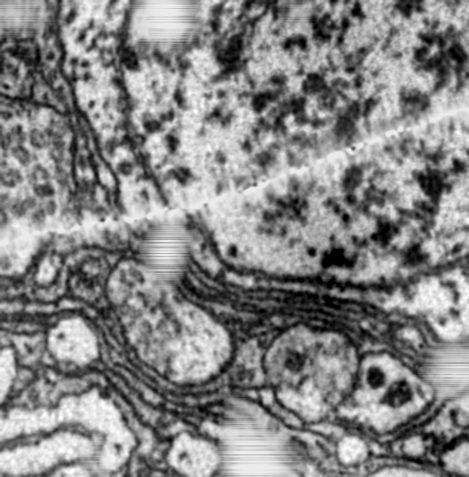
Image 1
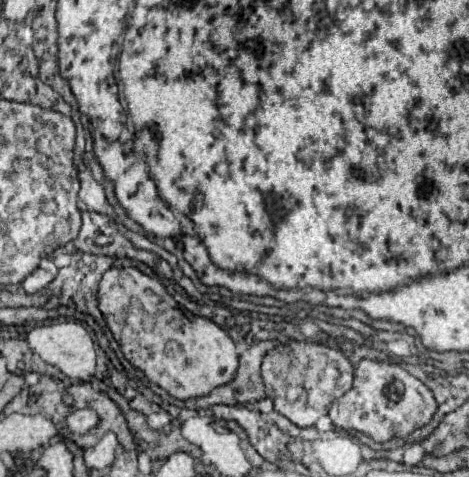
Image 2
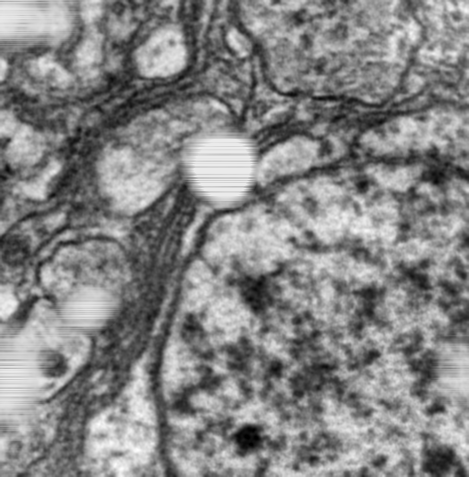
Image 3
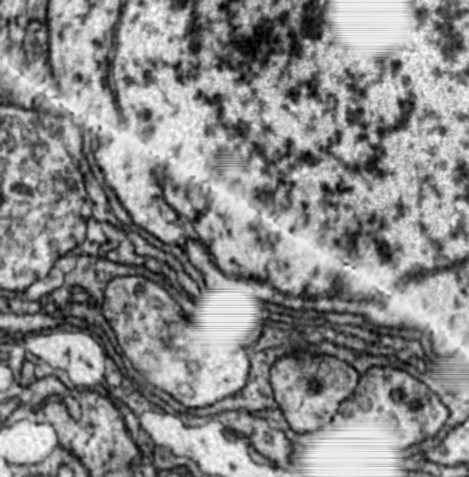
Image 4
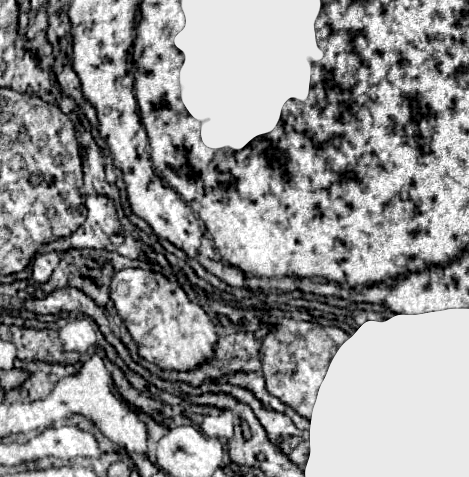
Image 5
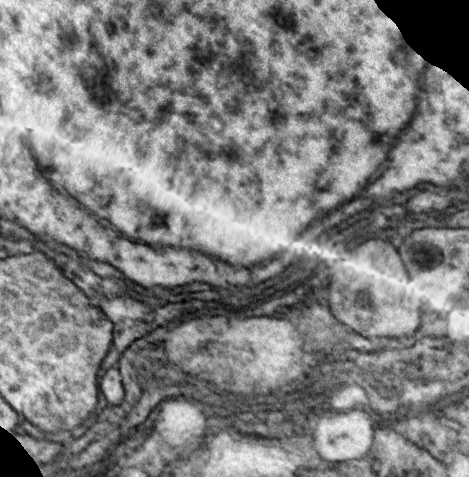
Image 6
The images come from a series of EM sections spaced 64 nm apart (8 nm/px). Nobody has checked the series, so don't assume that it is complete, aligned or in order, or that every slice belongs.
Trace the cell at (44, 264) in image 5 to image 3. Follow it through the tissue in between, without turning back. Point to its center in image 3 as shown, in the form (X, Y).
(242, 48)

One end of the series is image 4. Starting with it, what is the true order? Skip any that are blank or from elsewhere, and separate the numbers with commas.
4, 2, 3, 1, 6, 5

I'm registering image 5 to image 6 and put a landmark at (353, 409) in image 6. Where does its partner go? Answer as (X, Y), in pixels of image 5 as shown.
(213, 441)

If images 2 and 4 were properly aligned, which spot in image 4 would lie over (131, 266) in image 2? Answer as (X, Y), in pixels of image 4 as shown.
(138, 270)

